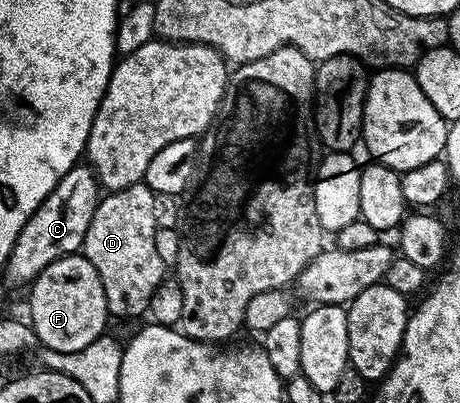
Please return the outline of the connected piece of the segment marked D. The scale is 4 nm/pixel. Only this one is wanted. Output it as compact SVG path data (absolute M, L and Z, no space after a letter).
M143 182L98 199L91 226L87 226L83 255L103 282L110 317L143 315L165 276L165 260L157 249L157 203L158 197Z

